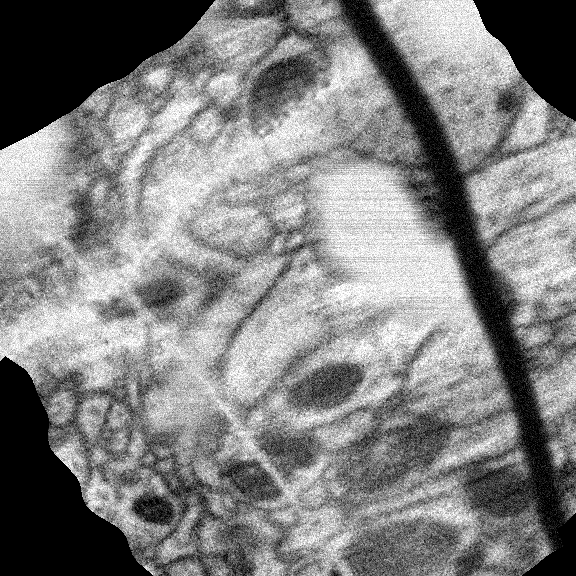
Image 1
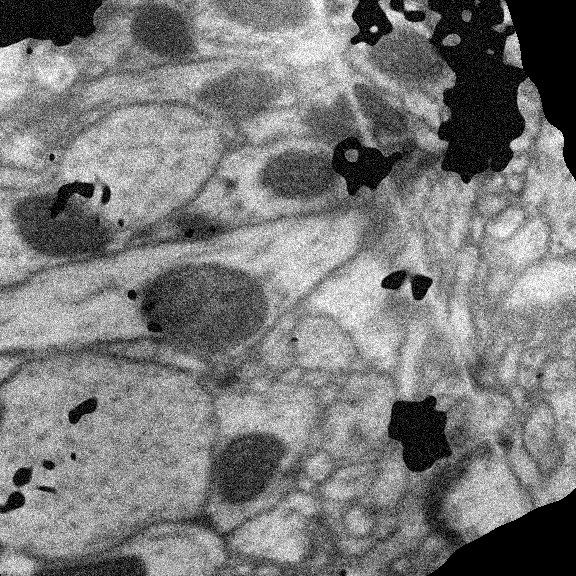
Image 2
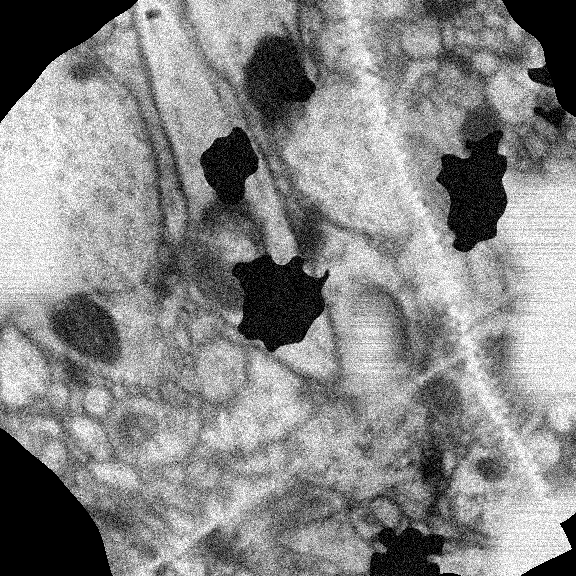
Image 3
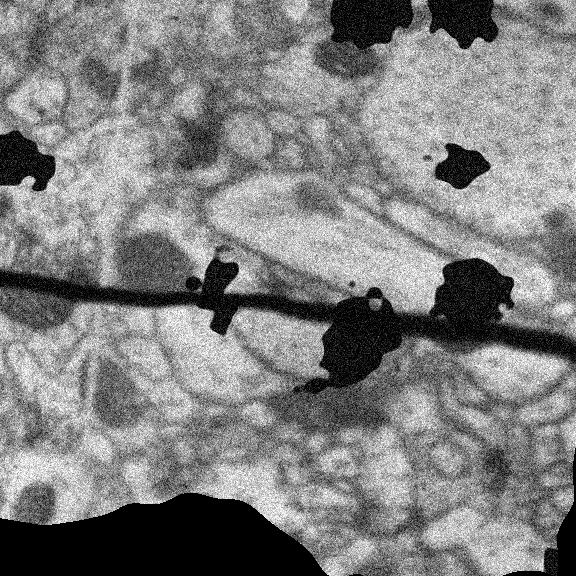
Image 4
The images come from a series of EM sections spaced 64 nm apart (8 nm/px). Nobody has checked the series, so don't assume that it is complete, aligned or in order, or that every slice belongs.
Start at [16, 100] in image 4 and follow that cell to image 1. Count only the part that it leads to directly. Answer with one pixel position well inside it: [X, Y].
[59, 411]

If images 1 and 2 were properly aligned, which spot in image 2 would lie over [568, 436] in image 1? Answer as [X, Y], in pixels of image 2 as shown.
[18, 70]

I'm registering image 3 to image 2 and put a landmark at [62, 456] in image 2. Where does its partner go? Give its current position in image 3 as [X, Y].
[51, 145]

